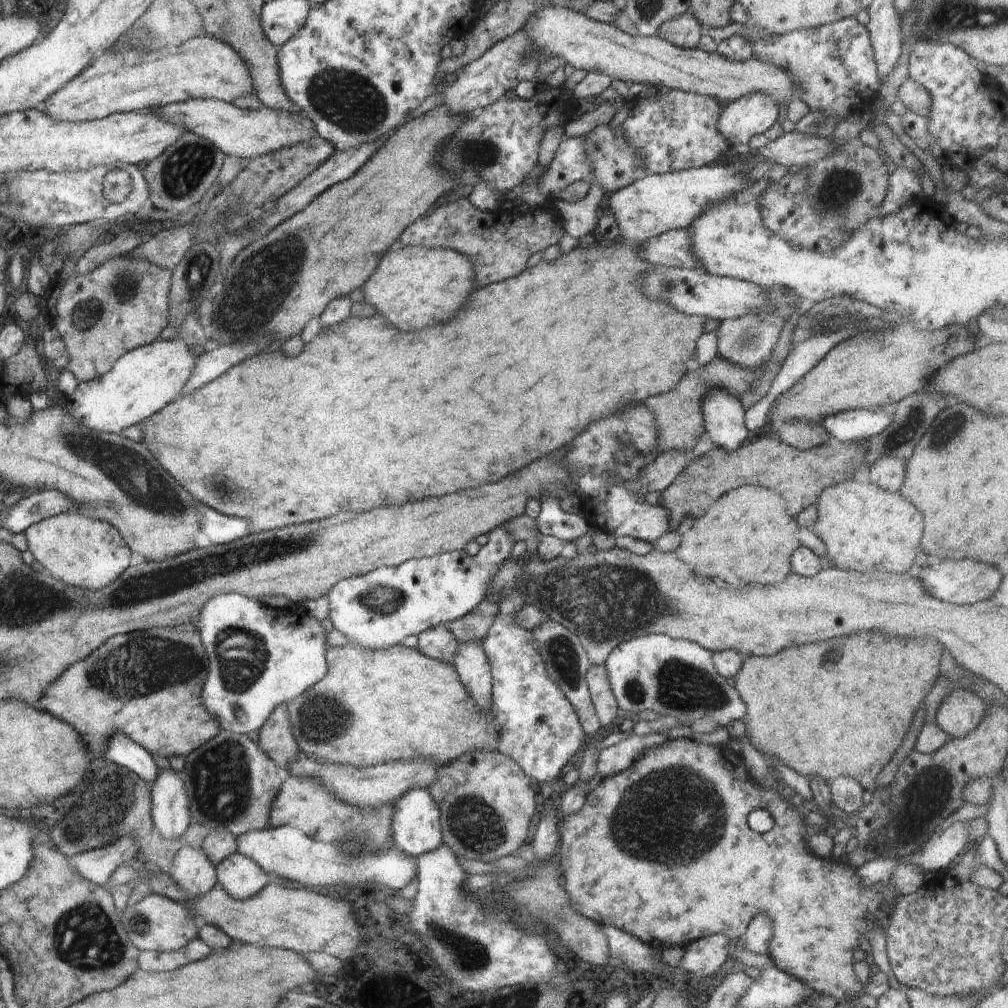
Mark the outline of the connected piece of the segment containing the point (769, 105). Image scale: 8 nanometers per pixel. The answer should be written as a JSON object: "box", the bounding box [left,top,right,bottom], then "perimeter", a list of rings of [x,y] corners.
{"box":[718,92,779,155],"perimeter":[[[766,92],[742,96],[723,107],[718,132],[727,139],[731,155],[736,143],[747,144],[754,135],[764,134],[778,120],[779,103]]]}

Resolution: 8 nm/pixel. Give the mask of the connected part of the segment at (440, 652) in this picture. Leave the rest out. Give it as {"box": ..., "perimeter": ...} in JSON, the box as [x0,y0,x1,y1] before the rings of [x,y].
{"box":[418,624,458,663],"perimeter":[[[440,624],[428,628],[418,635],[418,649],[424,656],[452,663],[458,650],[458,642],[453,634]]]}

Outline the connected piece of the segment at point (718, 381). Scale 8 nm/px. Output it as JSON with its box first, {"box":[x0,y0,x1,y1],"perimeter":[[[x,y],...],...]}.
{"box":[642,356,767,453],"perimeter":[[[717,356],[709,362],[706,366],[701,366],[698,370],[689,371],[682,380],[678,382],[678,386],[666,396],[650,396],[646,400],[642,400],[642,406],[646,406],[650,410],[650,414],[654,414],[656,422],[658,422],[658,428],[660,428],[660,436],[658,436],[658,442],[656,442],[656,450],[663,453],[666,450],[678,449],[692,449],[696,446],[700,438],[700,434],[705,431],[702,424],[702,402],[708,395],[708,392],[712,388],[722,388],[734,396],[741,396],[750,390],[754,386],[754,382],[763,373],[767,366],[762,368],[756,368],[756,370],[744,370],[740,366],[734,366],[730,364],[728,360]]]}

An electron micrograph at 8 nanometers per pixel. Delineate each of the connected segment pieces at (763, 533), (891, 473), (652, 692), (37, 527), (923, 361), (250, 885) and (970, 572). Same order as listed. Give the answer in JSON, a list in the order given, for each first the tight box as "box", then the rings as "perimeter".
[{"box":[675,485,798,588],"perimeter":[[[752,485],[734,488],[720,496],[706,514],[699,515],[692,528],[682,535],[675,554],[692,566],[700,578],[724,578],[732,588],[750,582],[776,584],[792,572],[788,558],[798,548],[794,538],[796,524],[784,512],[786,506],[786,500],[768,488]]]},{"box":[870,456,906,492],"perimeter":[[[886,456],[876,460],[870,467],[871,484],[880,486],[886,492],[899,492],[904,484],[906,461],[902,458]]]},{"box":[605,634,744,726],"perimeter":[[[664,634],[638,636],[616,646],[606,658],[605,666],[621,715],[654,710],[661,716],[674,716],[681,726],[704,718],[726,726],[744,716],[744,700],[733,681],[716,672],[712,652],[695,642],[674,640]]]},{"box":[24,510,131,590],"perimeter":[[[76,510],[62,512],[56,516],[45,518],[32,524],[24,531],[29,550],[38,564],[42,564],[50,576],[61,580],[64,584],[74,584],[84,590],[100,590],[114,583],[124,571],[130,567],[131,551],[115,526],[80,514]]]},{"box":[768,321,977,427],"perimeter":[[[903,321],[887,325],[882,332],[868,331],[868,356],[862,356],[866,354],[866,331],[859,332],[837,344],[802,380],[781,394],[770,408],[768,423],[775,427],[788,420],[822,422],[826,416],[838,412],[895,404],[929,389],[936,372],[957,356],[974,351],[977,339],[966,325],[952,324],[930,332]]]},{"box":[215,852,272,900],"perimeter":[[[238,852],[215,865],[218,883],[234,900],[248,900],[258,894],[272,878],[252,858]]]},{"box":[912,558,1002,604],"perimeter":[[[930,558],[926,566],[920,570],[912,570],[915,577],[922,582],[924,590],[942,602],[950,604],[976,604],[980,601],[988,600],[996,594],[996,588],[1000,584],[1002,574],[994,566],[986,566],[974,560],[938,560]]]}]

